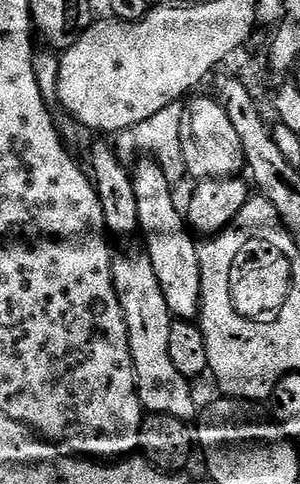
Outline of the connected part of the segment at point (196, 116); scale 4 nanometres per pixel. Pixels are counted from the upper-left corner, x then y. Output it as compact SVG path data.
M218 98L195 99L183 108L181 121L181 153L185 157L187 175L192 180L230 179L244 170L245 160L241 149L241 137L229 121L229 113L219 104Z

